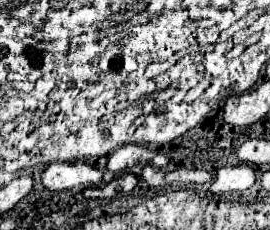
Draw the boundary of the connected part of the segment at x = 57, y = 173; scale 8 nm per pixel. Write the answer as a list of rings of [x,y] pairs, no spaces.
[[[55,162],[47,166],[47,170],[41,176],[41,182],[47,190],[69,190],[73,186],[89,184],[89,186],[99,186],[103,180],[103,174],[87,164],[87,162]]]

